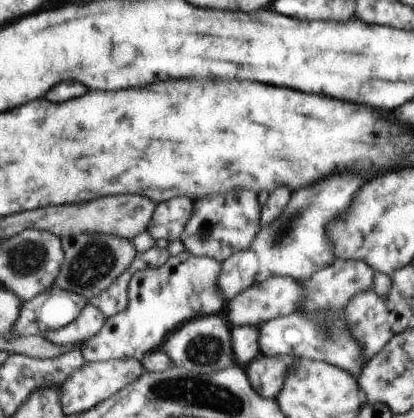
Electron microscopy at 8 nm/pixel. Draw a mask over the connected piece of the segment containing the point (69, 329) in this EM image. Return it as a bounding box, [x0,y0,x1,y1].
[43,303,107,345]

